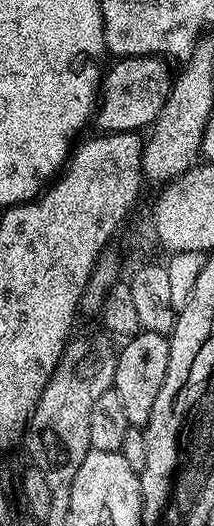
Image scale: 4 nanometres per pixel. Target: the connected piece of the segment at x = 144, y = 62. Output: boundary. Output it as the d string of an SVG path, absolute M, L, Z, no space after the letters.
M157 56L123 58L114 63L114 66L110 65L103 74L95 111L95 126L96 122L98 126L96 129L101 132L118 130L141 132L152 127L169 98L171 76L169 78L168 64L170 63Z

